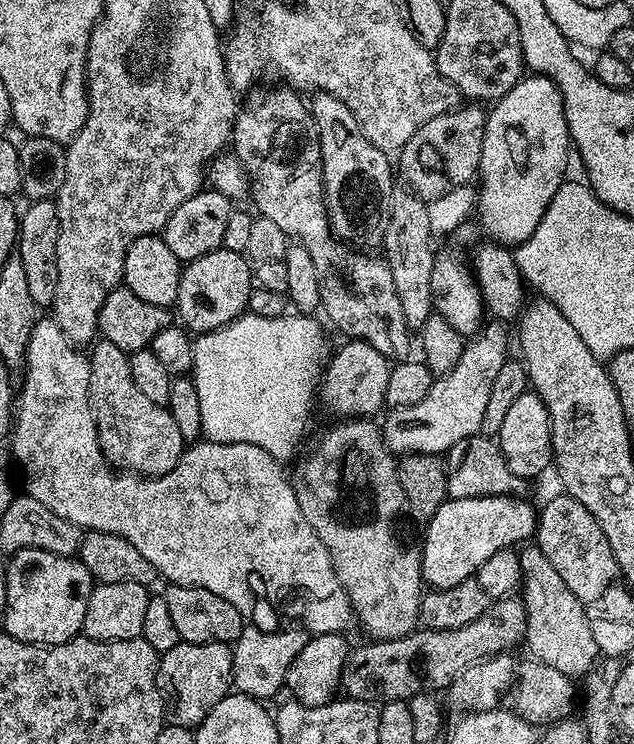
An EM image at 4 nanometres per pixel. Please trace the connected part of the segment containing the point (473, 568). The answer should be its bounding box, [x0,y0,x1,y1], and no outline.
[420,496,537,589]

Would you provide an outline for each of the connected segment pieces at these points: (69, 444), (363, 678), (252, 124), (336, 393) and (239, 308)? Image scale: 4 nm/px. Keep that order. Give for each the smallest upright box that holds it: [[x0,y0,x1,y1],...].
[[10,319,353,633],[343,598,527,706],[230,86,334,269],[322,339,392,418],[174,246,253,334]]

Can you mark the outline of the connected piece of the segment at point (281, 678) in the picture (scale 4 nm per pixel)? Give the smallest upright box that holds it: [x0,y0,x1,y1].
[232,626,309,702]

